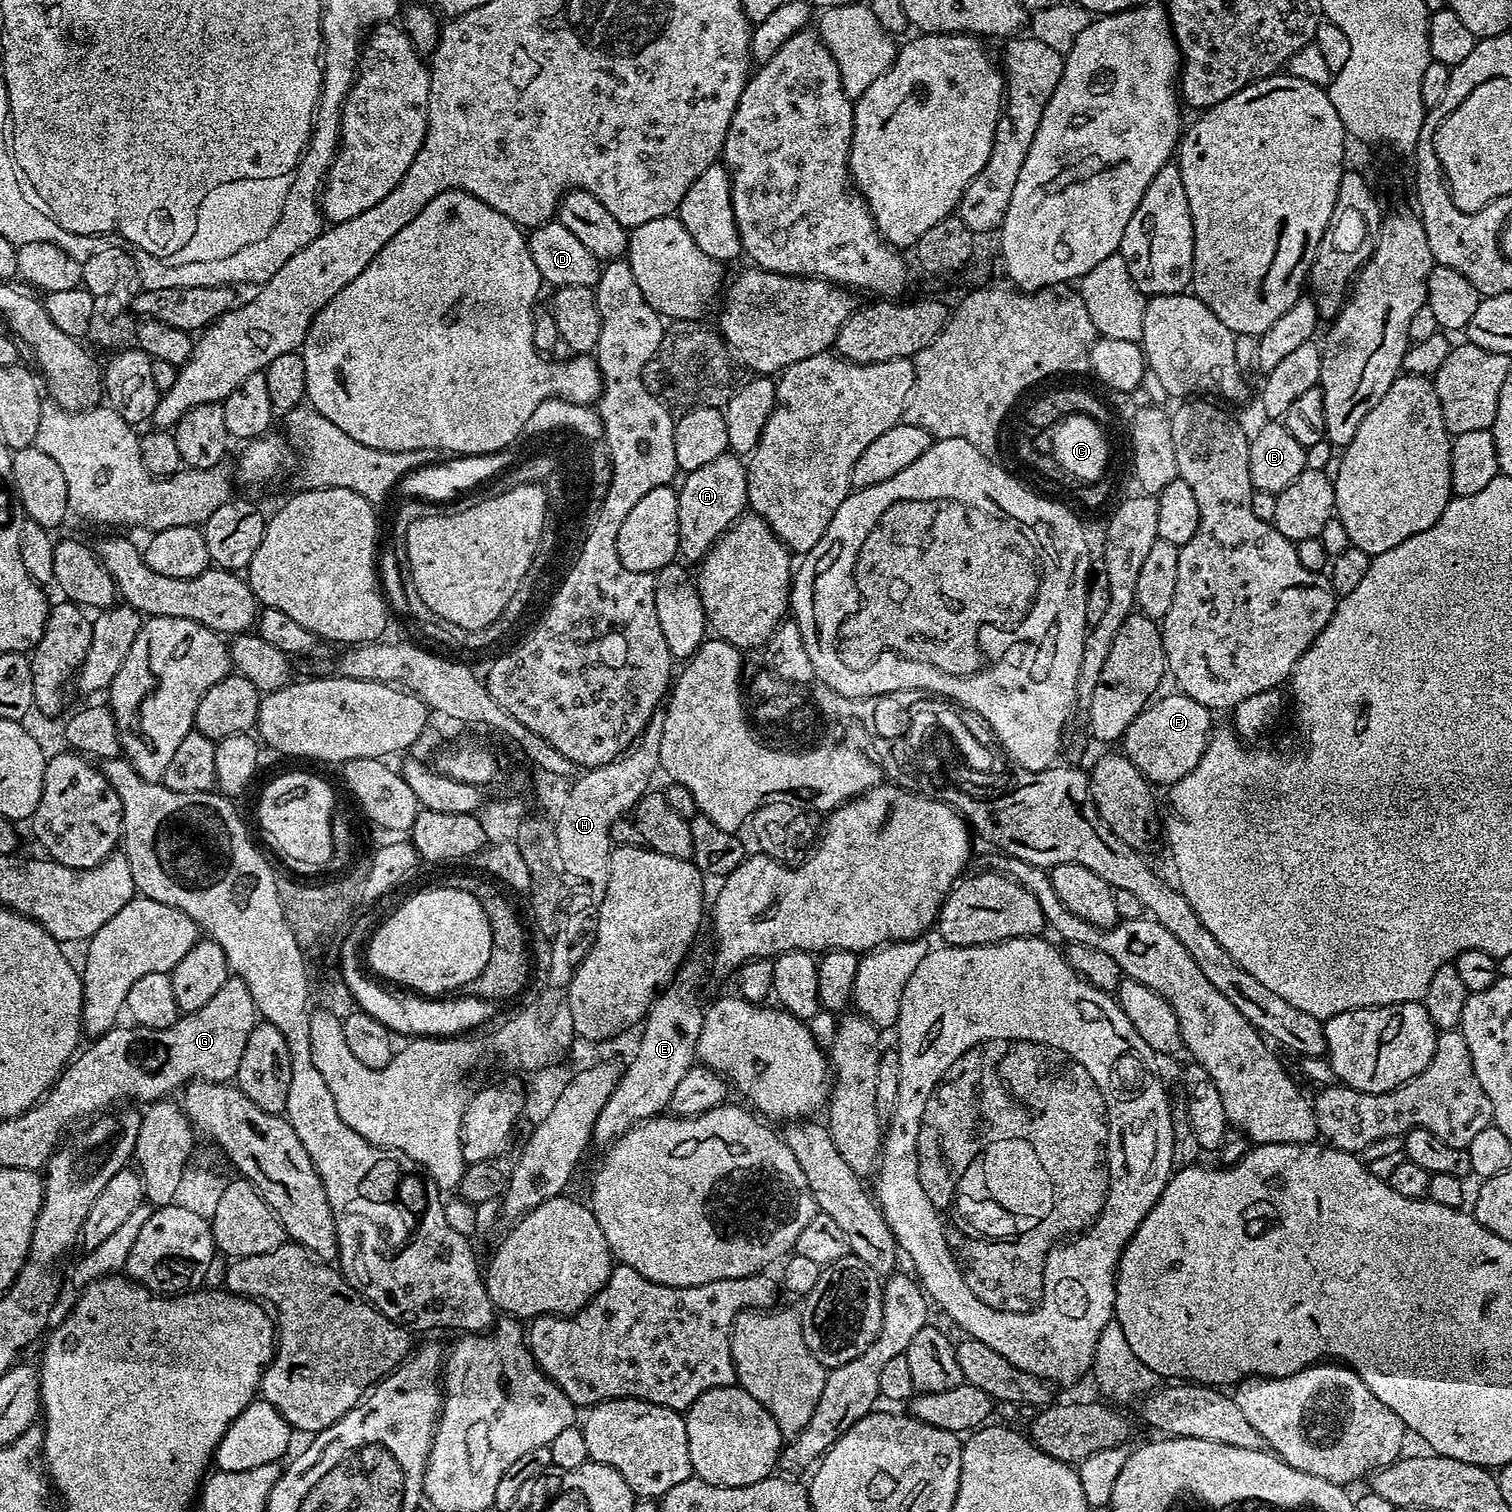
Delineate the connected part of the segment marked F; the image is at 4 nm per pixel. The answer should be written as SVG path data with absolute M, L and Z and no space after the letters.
M1173 693L1164 698L1159 697L1141 711L1120 739L1125 756L1151 783L1158 786L1174 786L1205 759L1212 726L1211 709L1184 693Z

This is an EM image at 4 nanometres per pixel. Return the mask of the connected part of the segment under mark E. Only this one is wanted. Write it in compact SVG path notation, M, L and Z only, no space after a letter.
M689 958L681 964L672 983L653 1000L642 1024L644 1033L640 1036L640 1045L628 1068L626 1064L621 1071L618 1086L614 1094L610 1094L610 1102L606 1102L602 1114L598 1114L598 1122L592 1131L593 1141L597 1145L607 1146L616 1137L625 1136L641 1120L661 1115L667 1109L670 1094L674 1094L678 1082L682 1082L682 1078L686 1078L688 1071L697 1063L696 1047L704 1029L705 1009L702 1004L700 1008L695 988L703 978L703 962Z

